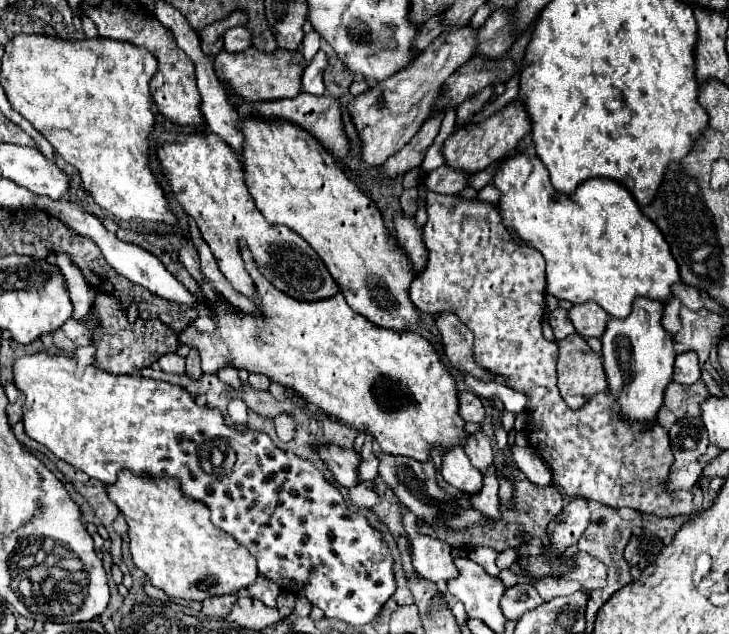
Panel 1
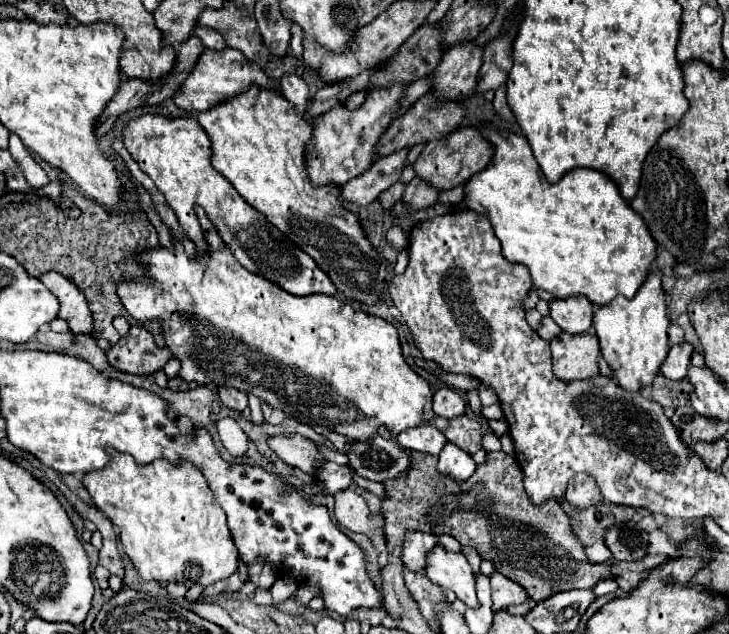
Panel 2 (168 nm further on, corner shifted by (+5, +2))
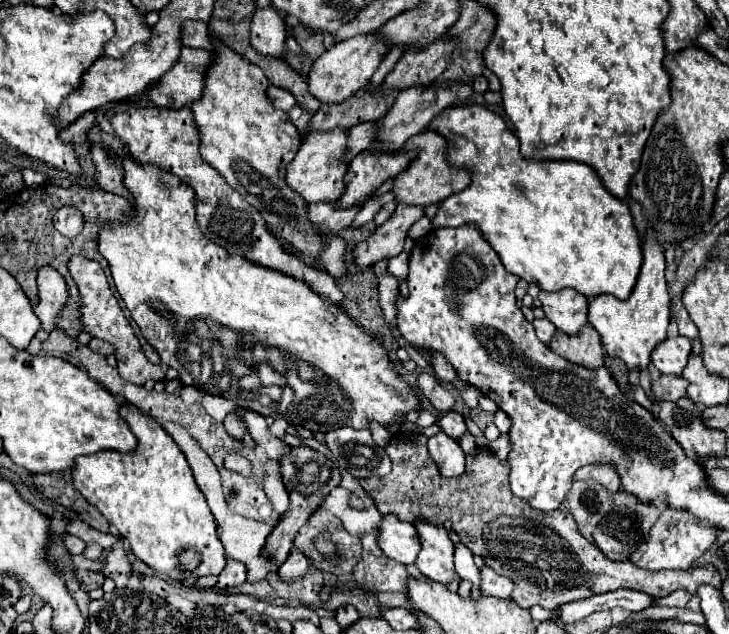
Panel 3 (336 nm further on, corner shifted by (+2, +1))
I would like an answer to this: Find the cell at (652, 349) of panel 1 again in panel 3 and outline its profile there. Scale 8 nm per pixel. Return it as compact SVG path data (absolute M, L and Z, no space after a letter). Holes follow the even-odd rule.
M648 229L642 241L642 269L638 281L628 299L620 301L612 295L598 295L590 301L588 321L600 333L606 353L612 357L620 357L628 369L644 369L650 363L652 349L666 339L666 329L670 323L670 295L664 277L664 249L658 243L656 231Z

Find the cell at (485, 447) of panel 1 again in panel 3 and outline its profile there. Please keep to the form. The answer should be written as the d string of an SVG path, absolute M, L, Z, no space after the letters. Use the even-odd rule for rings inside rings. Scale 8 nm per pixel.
M448 411L448 413L444 413L440 417L440 429L446 435L450 435L452 439L460 439L468 431L466 425L464 425L464 417L460 413L456 413L456 411Z

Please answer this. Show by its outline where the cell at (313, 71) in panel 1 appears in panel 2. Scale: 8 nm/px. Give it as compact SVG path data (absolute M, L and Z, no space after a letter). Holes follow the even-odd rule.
M293 74L283 76L279 88L281 88L283 96L289 102L293 102L295 106L307 106L311 92L309 92L309 84L305 82L303 76L293 76Z

